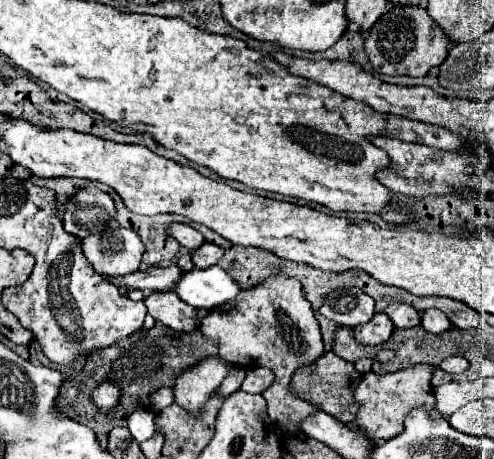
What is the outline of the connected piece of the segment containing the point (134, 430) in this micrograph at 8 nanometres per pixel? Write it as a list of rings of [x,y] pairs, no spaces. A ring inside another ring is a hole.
[[[138,409],[128,417],[128,429],[138,443],[154,437],[154,417],[154,412],[145,409]]]

